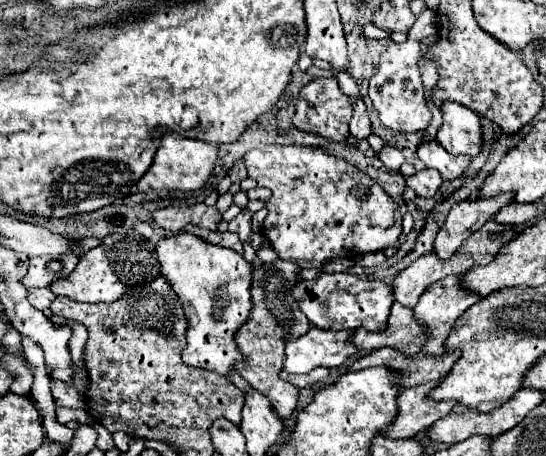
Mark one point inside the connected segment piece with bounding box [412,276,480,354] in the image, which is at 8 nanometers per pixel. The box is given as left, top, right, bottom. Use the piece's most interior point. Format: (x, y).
(440, 305)

